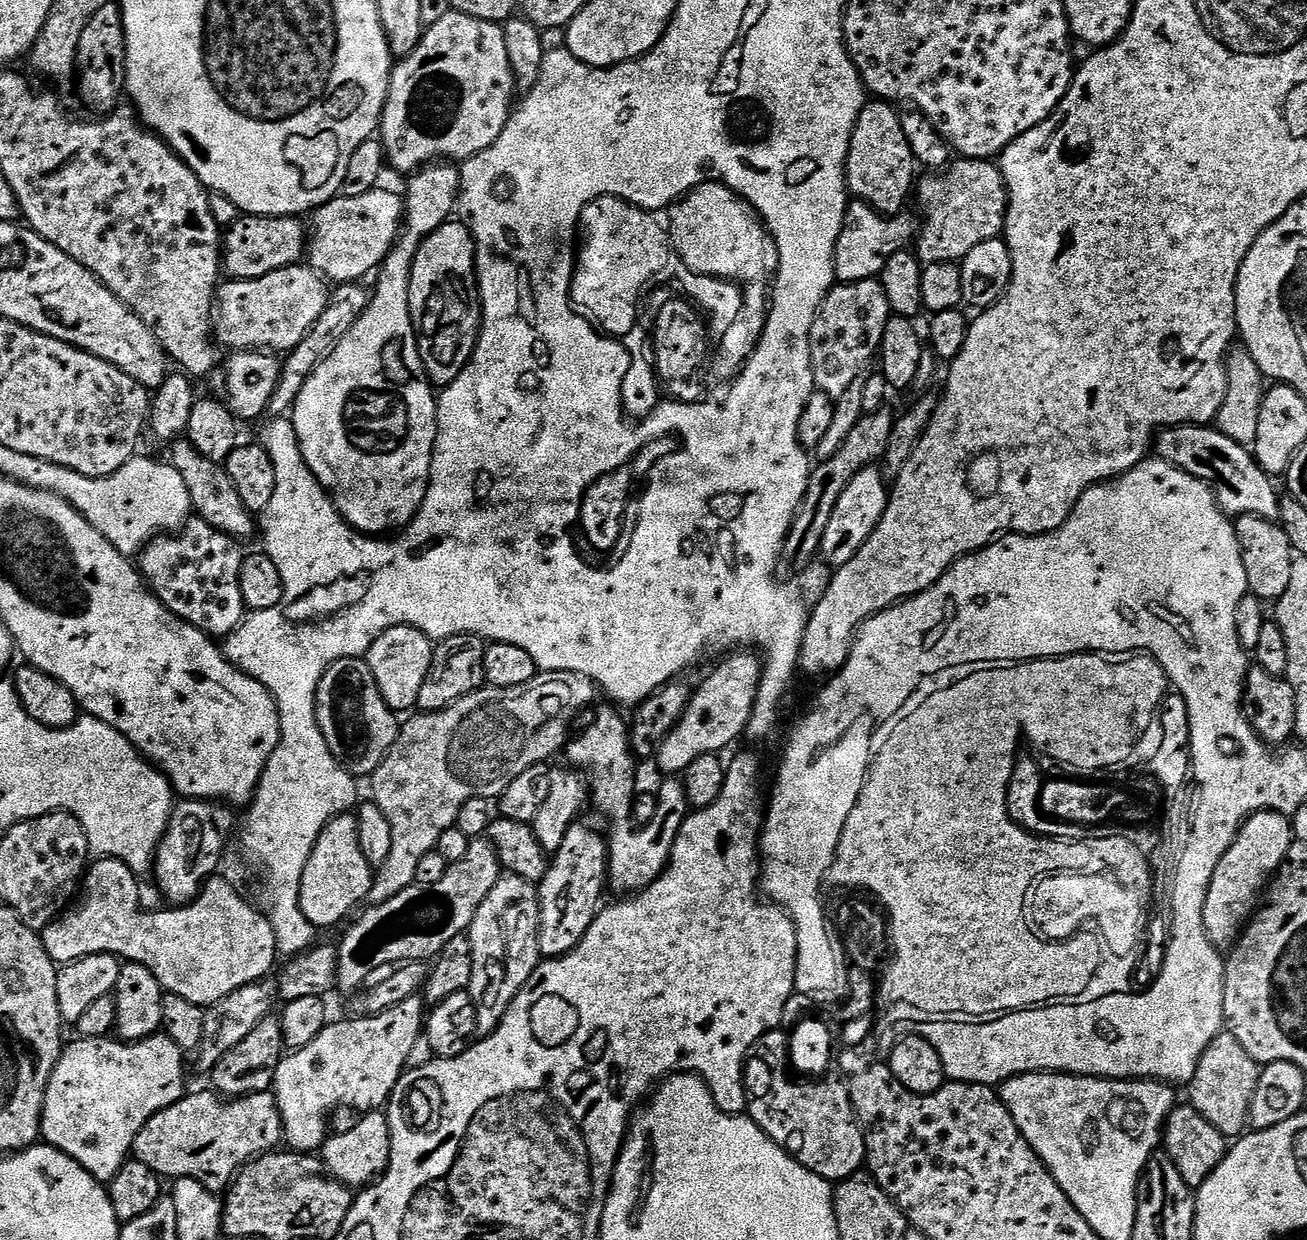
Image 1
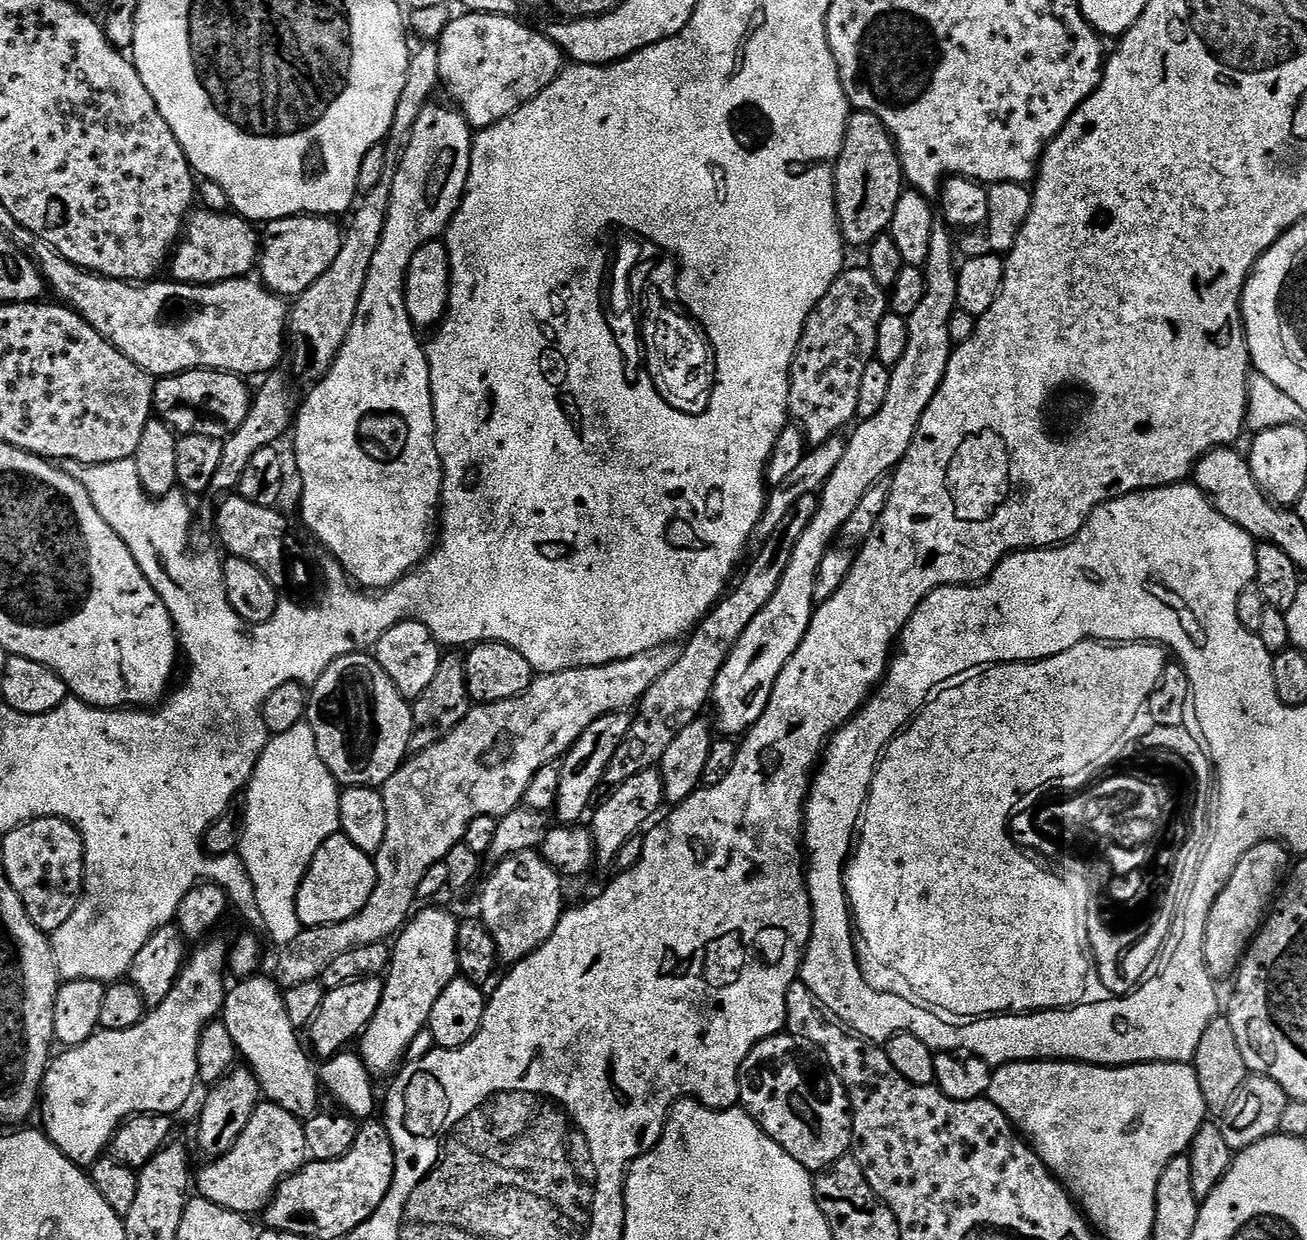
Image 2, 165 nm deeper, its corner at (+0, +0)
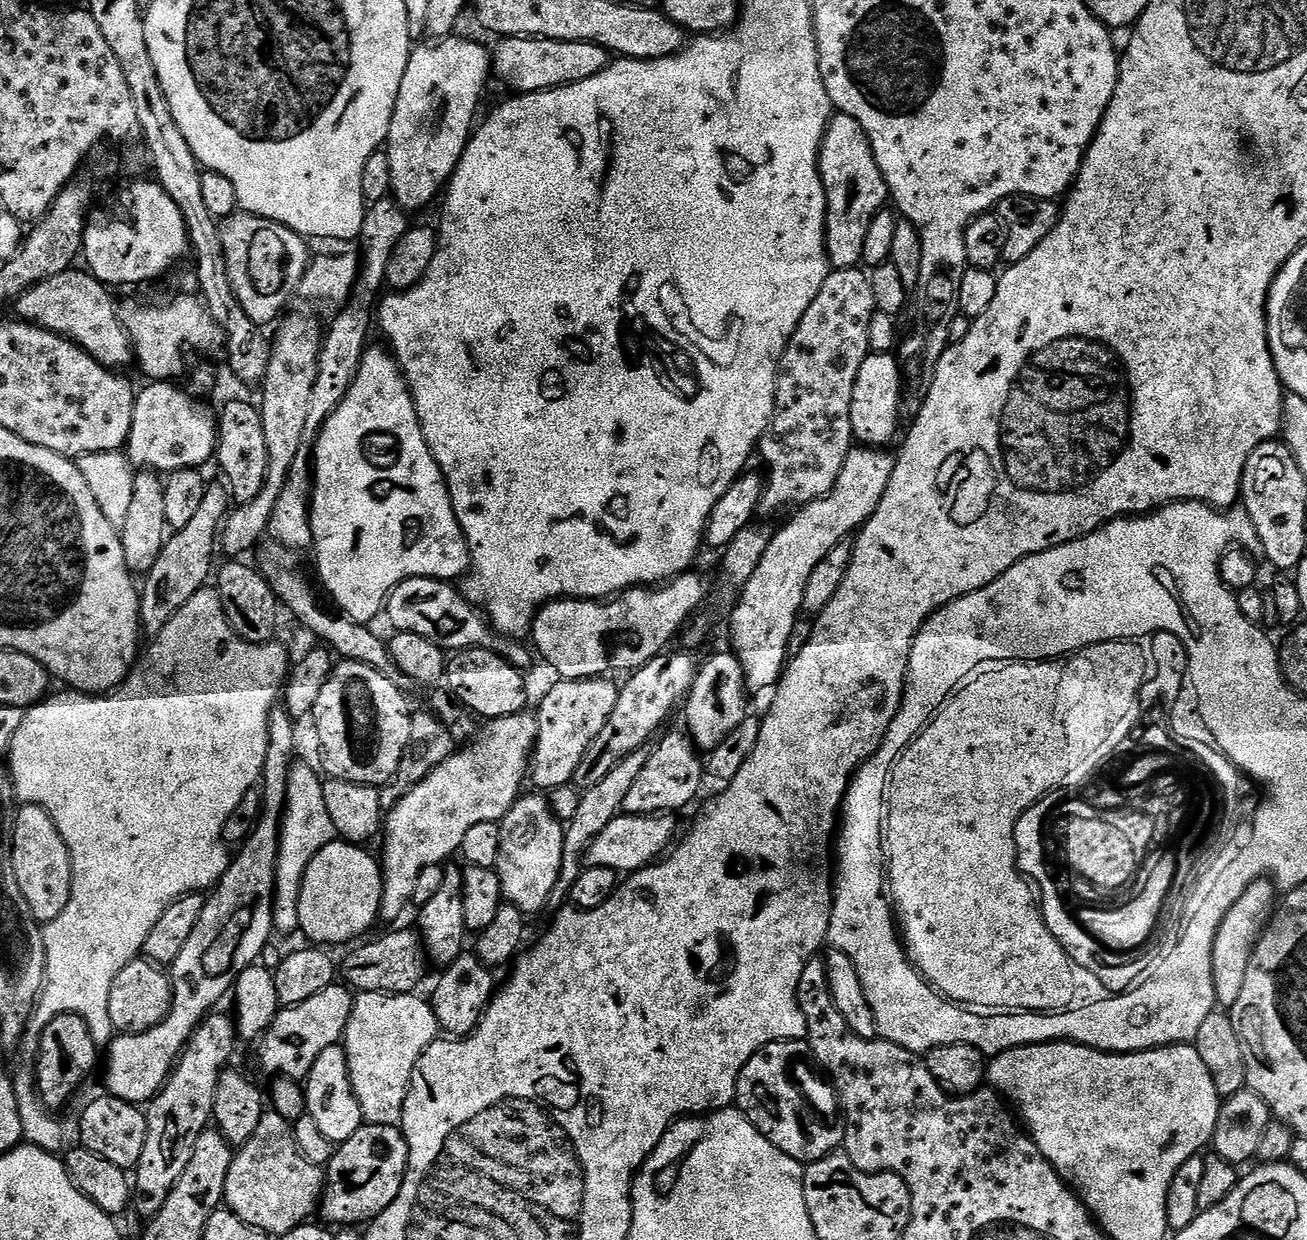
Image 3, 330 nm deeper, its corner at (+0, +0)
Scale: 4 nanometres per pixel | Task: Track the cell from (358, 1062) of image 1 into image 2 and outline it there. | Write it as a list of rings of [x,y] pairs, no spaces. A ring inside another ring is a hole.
[[[424,906],[424,909],[421,907],[400,929],[394,940],[396,945],[391,945],[380,1005],[372,1021],[358,1037],[358,1055],[372,1074],[392,1071],[395,1073],[401,1067],[402,1061],[409,1055],[412,1040],[427,1029],[430,1010],[434,1010],[438,994],[442,994],[442,990],[446,990],[446,986],[450,986],[450,982],[457,979],[460,970],[460,920],[444,908],[432,907],[436,906]]]

